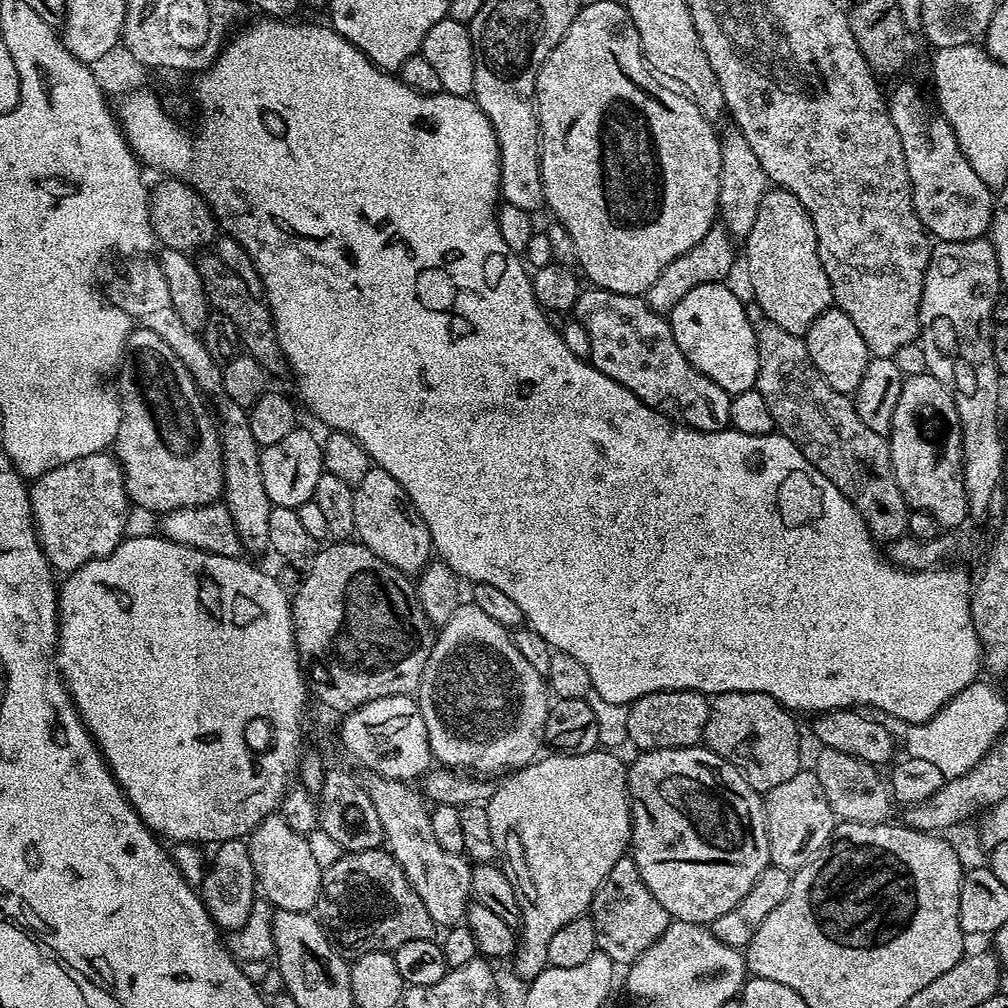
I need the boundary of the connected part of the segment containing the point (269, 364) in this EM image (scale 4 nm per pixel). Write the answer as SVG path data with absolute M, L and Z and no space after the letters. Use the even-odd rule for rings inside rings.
M215 254L199 257L196 269L198 274L202 274L202 286L206 290L209 305L215 311L226 314L230 322L234 322L234 330L243 351L258 361L265 372L287 373L289 371L288 359L284 357L276 341L276 327L272 321L272 312L257 293L257 297L252 293L252 288L248 285L249 281L237 274L235 268L229 268L223 258Z

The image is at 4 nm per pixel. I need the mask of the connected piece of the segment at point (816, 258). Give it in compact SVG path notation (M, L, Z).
M783 186L773 187L765 192L758 206L758 218L754 218L754 226L743 241L748 251L748 276L752 279L752 292L755 303L760 305L764 314L774 322L778 322L790 334L803 337L808 327L833 305L830 278L820 261L820 247L816 241L814 222L810 214L802 206L795 193Z

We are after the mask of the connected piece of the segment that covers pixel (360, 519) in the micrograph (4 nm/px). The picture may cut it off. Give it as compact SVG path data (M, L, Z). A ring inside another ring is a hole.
M369 467L366 478L354 488L354 536L378 558L390 562L398 570L416 574L427 567L433 555L430 530L418 510L410 502L406 490L386 474L386 470Z

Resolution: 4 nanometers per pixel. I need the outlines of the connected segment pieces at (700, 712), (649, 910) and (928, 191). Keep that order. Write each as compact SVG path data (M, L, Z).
M691 688L650 692L632 701L628 708L628 731L637 749L691 747L701 743L708 721L709 697Z
M625 854L621 860L614 862L614 870L602 882L592 899L590 915L596 931L596 947L605 952L616 966L627 966L638 959L646 949L654 946L658 938L667 930L670 923L668 911L654 898L650 886L638 874L638 866L631 855Z
M900 84L886 96L888 113L898 130L898 138L902 142L902 154L906 158L906 170L912 183L912 201L914 210L922 222L922 226L937 241L971 240L987 233L992 226L992 210L994 192L988 184L978 176L978 170L970 166L966 154L962 154L962 146L958 146L958 138L944 115L934 114L934 108L924 101L920 88L916 84Z

